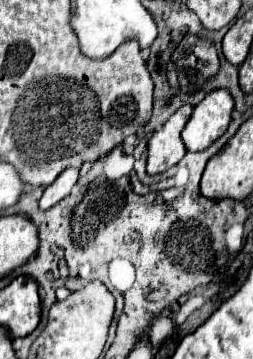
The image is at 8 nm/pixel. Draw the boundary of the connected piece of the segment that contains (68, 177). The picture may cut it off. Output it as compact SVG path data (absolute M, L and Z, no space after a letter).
M66 168L46 190L44 190L44 196L40 198L40 208L42 210L48 210L52 208L54 204L58 204L60 200L64 200L70 190L74 188L74 184L78 182L78 170L76 168Z

